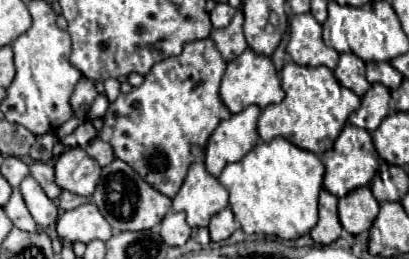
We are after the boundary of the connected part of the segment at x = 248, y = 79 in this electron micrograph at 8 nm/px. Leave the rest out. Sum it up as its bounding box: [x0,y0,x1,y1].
[221,48,285,114]

